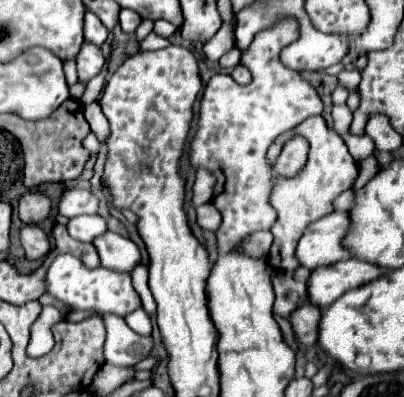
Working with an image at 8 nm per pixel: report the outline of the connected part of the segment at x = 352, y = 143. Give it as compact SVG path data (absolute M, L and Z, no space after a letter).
M346 135L346 137L342 137L342 139L344 139L344 143L348 145L348 149L350 149L350 153L352 153L352 157L354 157L356 161L362 161L362 159L370 157L370 155L376 151L374 143L372 143L372 141L368 143L368 137L366 137L366 135L362 135L362 137Z

